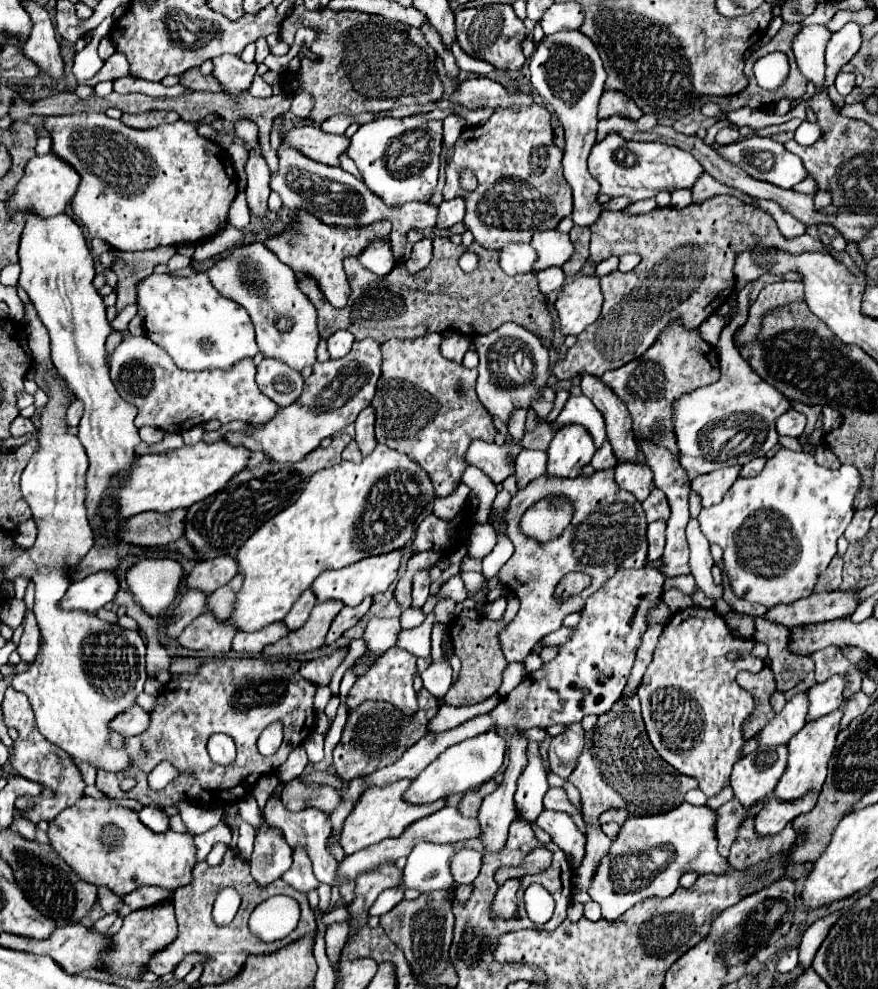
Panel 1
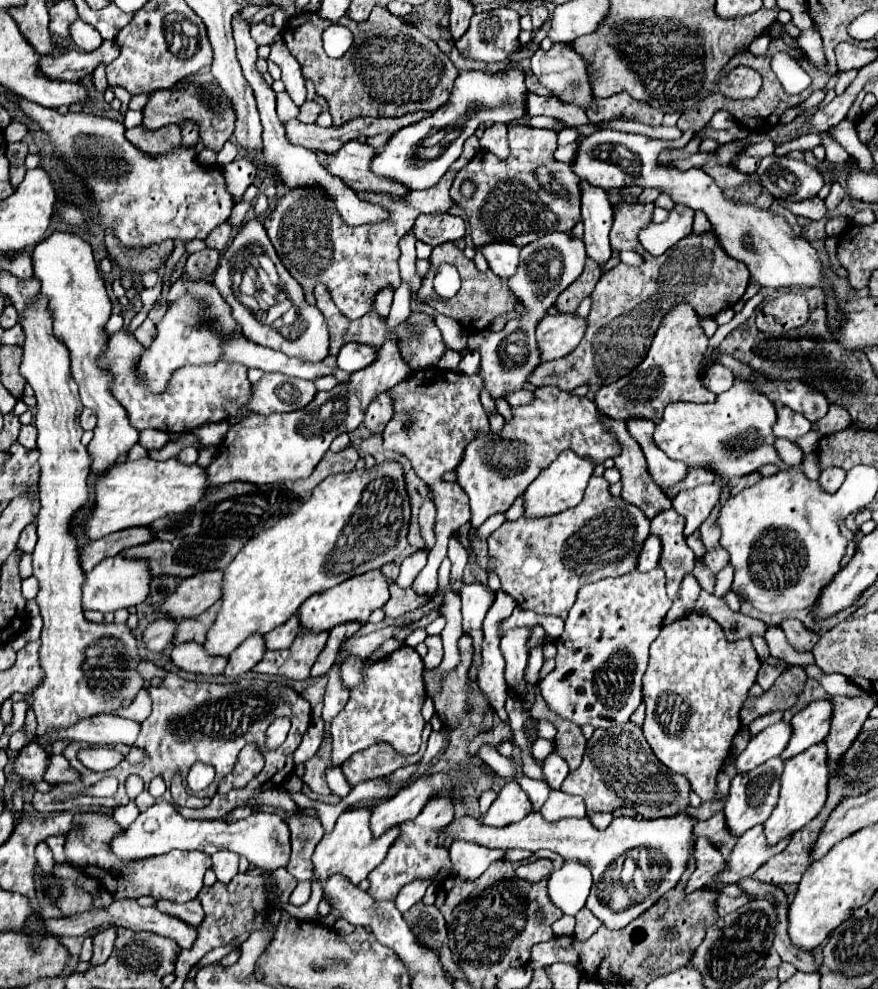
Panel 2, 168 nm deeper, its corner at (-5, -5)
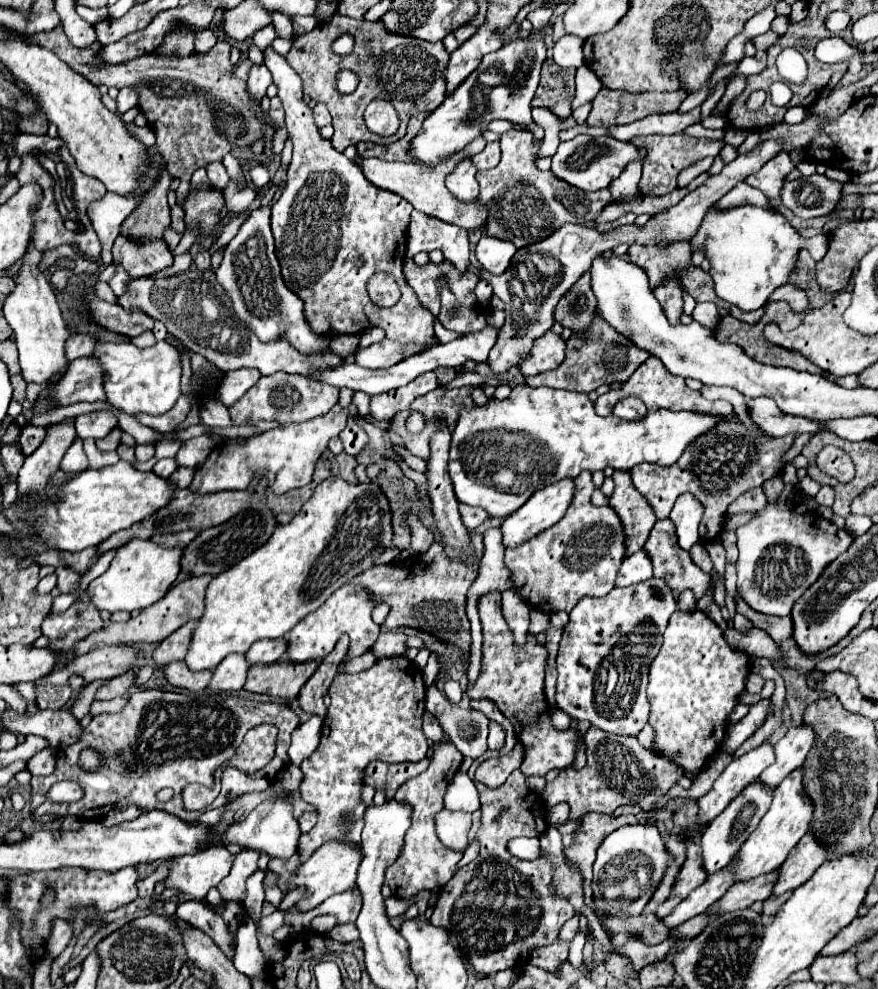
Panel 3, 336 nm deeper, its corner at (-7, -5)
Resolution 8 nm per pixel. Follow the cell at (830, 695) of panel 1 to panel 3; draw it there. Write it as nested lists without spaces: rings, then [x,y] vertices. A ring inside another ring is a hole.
[[[795,726],[791,728],[777,744],[775,744],[775,762],[767,766],[759,782],[767,788],[777,788],[779,782],[791,774],[793,770],[801,768],[805,762],[805,756],[811,750],[811,744],[815,740],[815,734],[811,732],[809,726]]]

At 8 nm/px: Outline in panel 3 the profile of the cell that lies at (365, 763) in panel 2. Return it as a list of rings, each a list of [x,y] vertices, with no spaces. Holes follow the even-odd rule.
[[[429,760],[421,762],[403,762],[403,764],[387,764],[387,762],[371,762],[365,770],[365,782],[375,790],[385,790],[385,800],[389,802],[401,784],[415,778],[429,766]]]

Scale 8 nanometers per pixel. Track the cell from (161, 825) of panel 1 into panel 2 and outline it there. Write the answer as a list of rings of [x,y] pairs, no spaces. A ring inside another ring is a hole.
[[[157,802],[151,808],[147,808],[145,812],[141,812],[139,818],[111,842],[111,848],[117,854],[117,858],[125,860],[125,862],[167,854],[173,848],[201,850],[205,854],[215,854],[217,850],[229,848],[237,854],[243,854],[253,866],[257,866],[265,872],[275,872],[277,868],[287,866],[289,854],[291,854],[289,828],[283,822],[283,818],[277,814],[259,812],[259,814],[251,814],[251,816],[237,820],[237,822],[185,820],[167,802]]]

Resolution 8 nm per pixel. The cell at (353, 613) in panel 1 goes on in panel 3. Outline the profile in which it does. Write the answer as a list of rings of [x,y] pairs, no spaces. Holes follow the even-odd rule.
[[[341,636],[335,650],[319,664],[317,672],[303,686],[303,690],[299,692],[299,698],[297,698],[303,712],[315,714],[315,716],[321,716],[321,718],[327,714],[327,708],[323,704],[323,696],[327,694],[327,690],[329,690],[329,686],[331,686],[331,682],[337,674],[337,668],[347,654],[347,646],[349,646],[349,638]]]

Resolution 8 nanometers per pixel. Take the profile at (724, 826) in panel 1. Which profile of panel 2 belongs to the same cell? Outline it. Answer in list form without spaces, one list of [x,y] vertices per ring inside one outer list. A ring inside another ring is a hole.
[[[697,838],[695,862],[697,862],[697,870],[691,874],[691,878],[687,882],[689,892],[709,886],[711,878],[721,872],[721,866],[725,866],[723,854],[713,846],[713,842],[707,842],[707,838]]]

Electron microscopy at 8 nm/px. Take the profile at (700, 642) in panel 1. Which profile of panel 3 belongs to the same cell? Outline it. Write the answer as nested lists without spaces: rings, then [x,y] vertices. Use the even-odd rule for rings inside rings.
[[[677,610],[669,618],[665,642],[649,668],[649,724],[657,732],[657,752],[683,770],[703,768],[725,738],[727,716],[739,704],[749,672],[749,658],[723,640],[723,632],[705,612]]]

